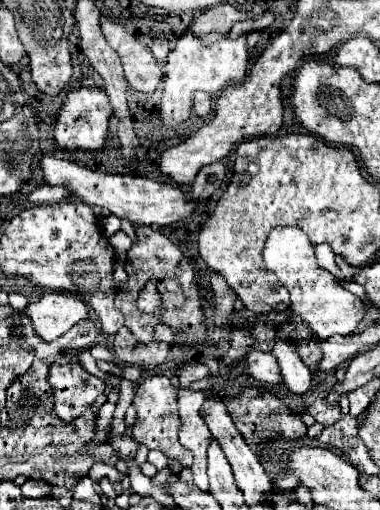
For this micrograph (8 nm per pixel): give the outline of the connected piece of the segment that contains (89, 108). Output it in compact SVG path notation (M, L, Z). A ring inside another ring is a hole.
M77 89L69 91L59 117L55 121L55 143L69 153L97 153L107 139L107 121L111 117L111 105L101 89Z

